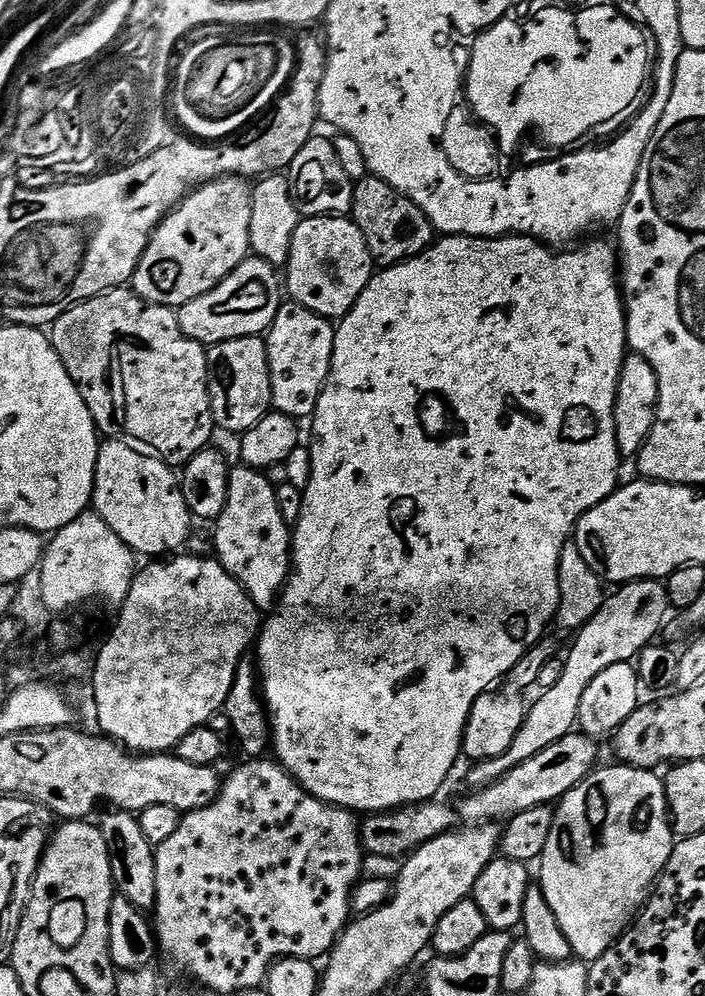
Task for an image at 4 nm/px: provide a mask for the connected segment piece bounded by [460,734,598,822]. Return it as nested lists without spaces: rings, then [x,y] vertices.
[[[569,734],[558,742],[546,746],[534,758],[523,760],[511,768],[505,776],[493,784],[481,787],[473,796],[468,796],[460,804],[461,821],[464,822],[500,822],[509,816],[516,816],[522,810],[530,810],[539,804],[551,805],[571,788],[578,786],[597,767],[596,744],[593,737],[583,734]]]

